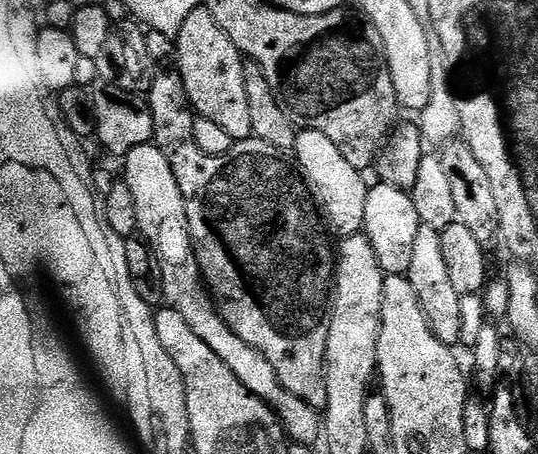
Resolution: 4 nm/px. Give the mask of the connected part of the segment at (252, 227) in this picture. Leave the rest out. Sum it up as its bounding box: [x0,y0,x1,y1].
[147,67,337,411]

